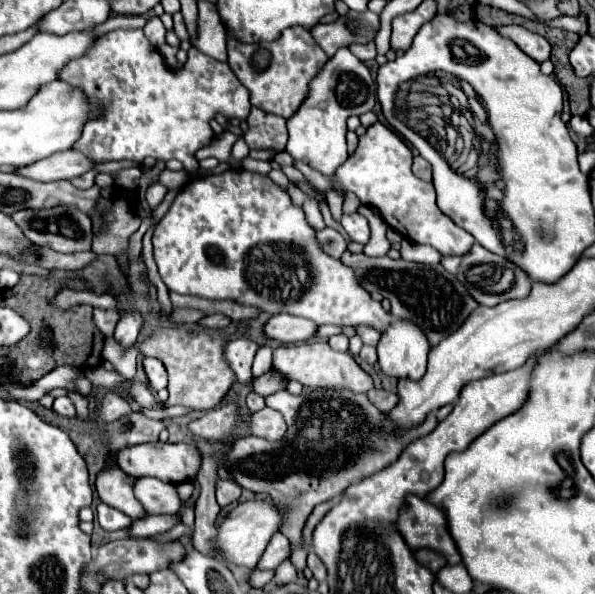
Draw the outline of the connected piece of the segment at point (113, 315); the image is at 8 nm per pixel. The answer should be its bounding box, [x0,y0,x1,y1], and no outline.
[93,308,119,336]

